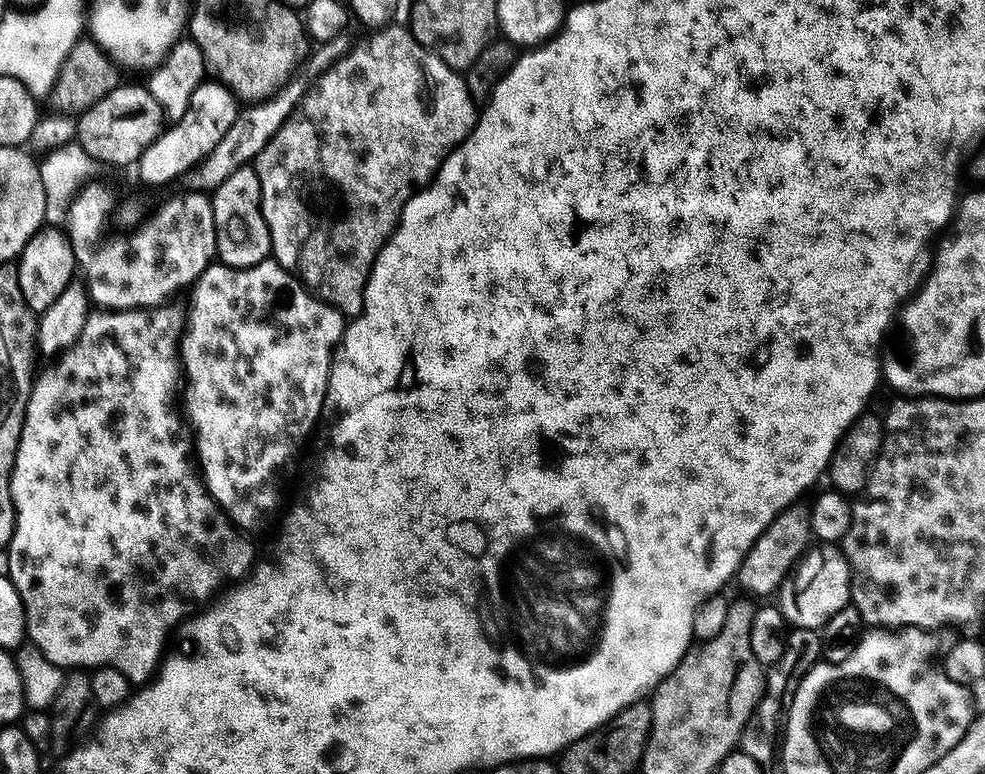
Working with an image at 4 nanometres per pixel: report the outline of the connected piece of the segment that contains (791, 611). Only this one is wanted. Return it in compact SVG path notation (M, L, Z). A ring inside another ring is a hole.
M818 544L815 546L816 548L814 550L809 549L804 554L804 556L801 557L801 560L796 566L791 579L784 580L780 585L780 591L778 593L778 607L783 613L785 620L788 621L789 625L791 625L792 628L815 628L819 630L823 626L823 624L830 622L831 615L836 614L838 610L842 610L845 605L847 605L851 601L851 580L849 578L849 566L845 560L843 551L837 545Z

